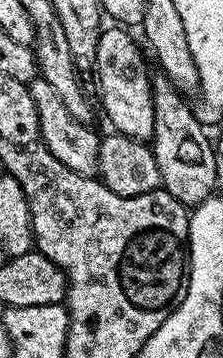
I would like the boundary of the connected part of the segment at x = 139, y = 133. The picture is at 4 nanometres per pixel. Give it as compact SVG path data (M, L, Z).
M123 27L104 28L97 43L94 76L99 76L99 97L103 100L103 109L111 120L110 128L138 141L150 142L155 136L153 123L153 95L151 77L147 65L143 62L143 53L139 45Z

